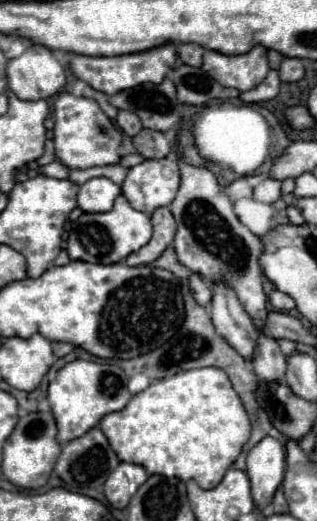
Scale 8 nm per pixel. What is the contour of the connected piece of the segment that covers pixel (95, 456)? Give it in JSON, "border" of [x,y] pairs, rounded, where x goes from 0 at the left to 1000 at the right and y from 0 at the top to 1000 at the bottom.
{"border":[[[300,818],[268,837],[237,841],[199,856],[199,868],[174,891],[174,906],[211,929],[218,940],[331,964],[325,960],[325,925],[338,921],[350,902],[363,902],[363,894],[375,894],[375,879],[356,868],[356,860],[344,856],[331,833]]]}

